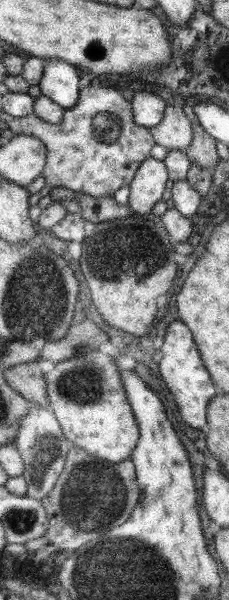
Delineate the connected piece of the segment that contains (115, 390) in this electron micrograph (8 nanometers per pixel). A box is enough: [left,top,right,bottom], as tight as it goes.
[44,349,138,463]

